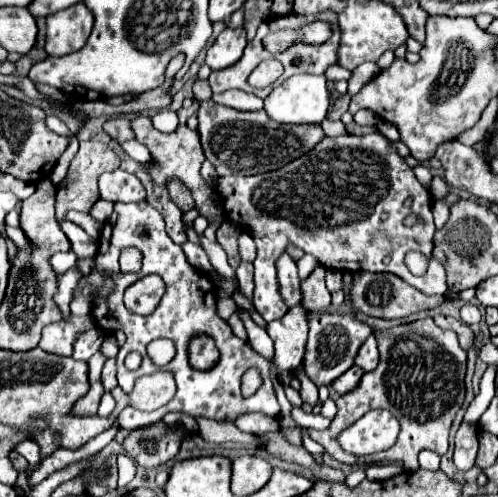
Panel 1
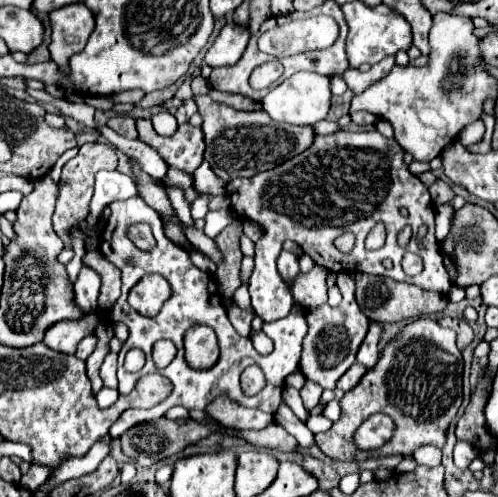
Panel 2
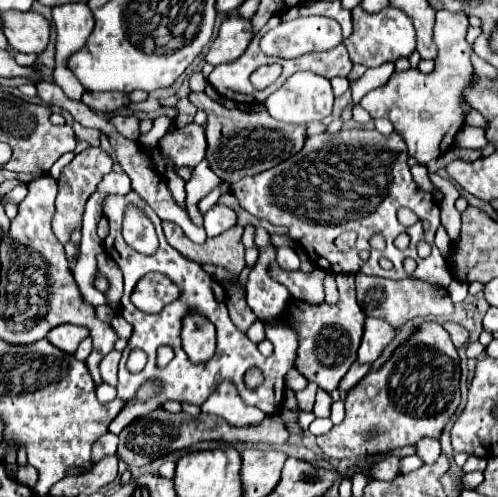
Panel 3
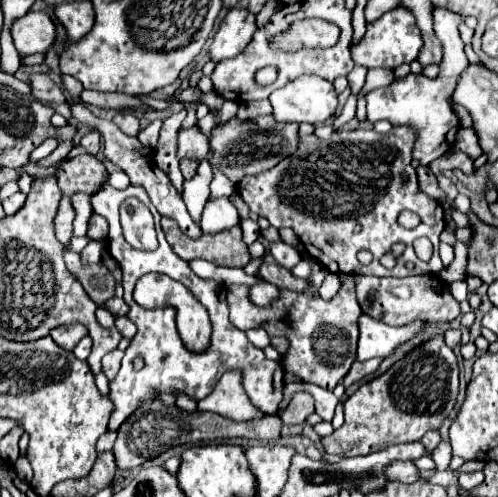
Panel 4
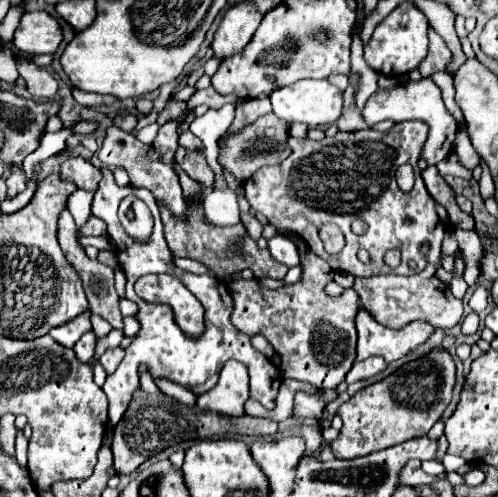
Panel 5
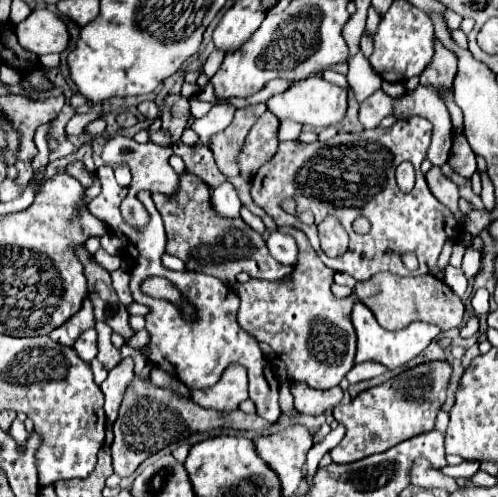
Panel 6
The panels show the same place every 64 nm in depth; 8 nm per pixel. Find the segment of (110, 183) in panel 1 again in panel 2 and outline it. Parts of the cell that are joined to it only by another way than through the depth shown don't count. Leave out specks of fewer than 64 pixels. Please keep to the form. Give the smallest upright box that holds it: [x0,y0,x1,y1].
[88,170,138,222]

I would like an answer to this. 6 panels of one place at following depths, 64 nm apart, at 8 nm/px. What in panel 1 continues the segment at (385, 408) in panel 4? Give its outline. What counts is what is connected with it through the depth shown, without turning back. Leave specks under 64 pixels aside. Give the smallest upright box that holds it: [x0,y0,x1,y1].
[308,318,466,470]

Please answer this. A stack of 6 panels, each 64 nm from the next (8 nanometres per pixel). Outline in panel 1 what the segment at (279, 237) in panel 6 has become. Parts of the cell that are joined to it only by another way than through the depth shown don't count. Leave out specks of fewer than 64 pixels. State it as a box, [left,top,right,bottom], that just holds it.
[278,254,302,306]

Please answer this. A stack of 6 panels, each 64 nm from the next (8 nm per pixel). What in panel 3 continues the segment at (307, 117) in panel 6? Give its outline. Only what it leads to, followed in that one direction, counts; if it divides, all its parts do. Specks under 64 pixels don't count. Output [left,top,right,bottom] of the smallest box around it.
[264,72,334,124]

